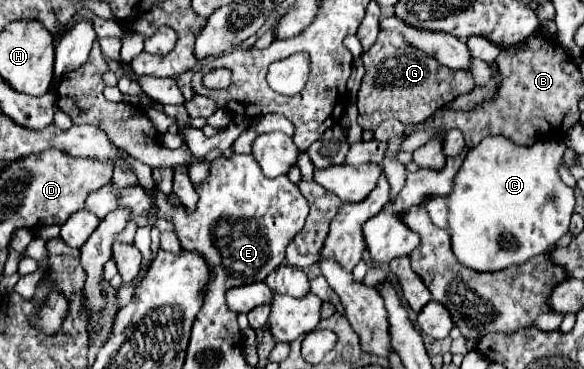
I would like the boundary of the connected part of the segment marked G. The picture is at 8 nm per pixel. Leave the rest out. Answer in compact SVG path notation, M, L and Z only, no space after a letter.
M381 30L377 42L363 54L365 76L359 88L359 124L363 130L375 130L385 118L397 118L403 124L427 120L435 110L447 106L461 94L475 88L469 70L451 70L441 66L429 54L413 48L401 34Z

